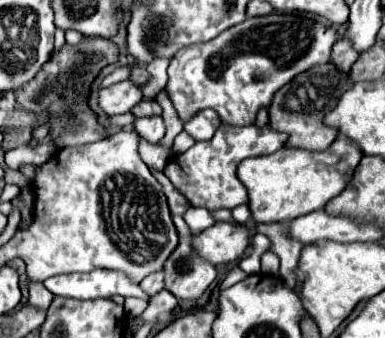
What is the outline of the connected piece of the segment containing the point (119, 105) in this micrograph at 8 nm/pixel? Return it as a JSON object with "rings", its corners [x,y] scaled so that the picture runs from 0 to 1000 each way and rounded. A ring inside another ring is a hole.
{"rings":[[[317,237],[306,249],[265,260],[255,296],[260,296],[260,314],[281,331],[281,343],[301,343],[353,314],[369,296],[369,266],[343,237]]]}

